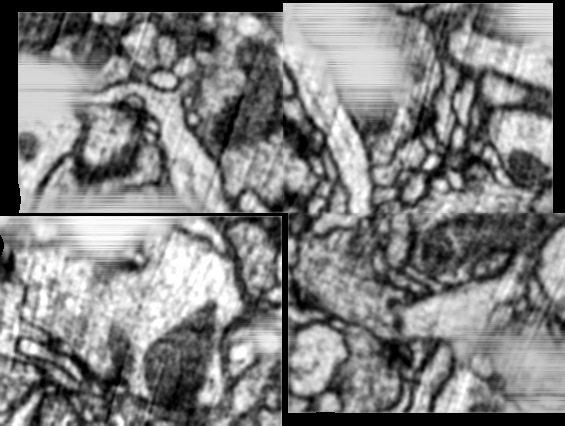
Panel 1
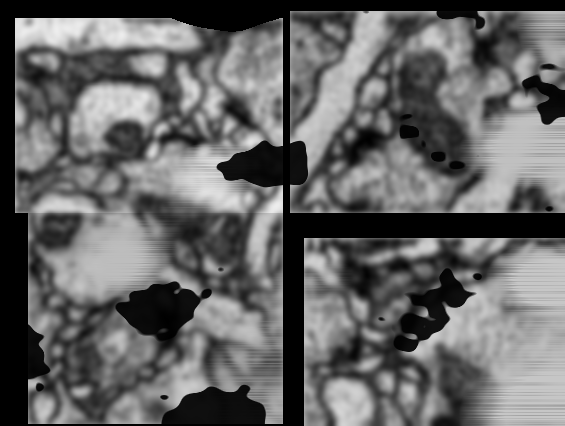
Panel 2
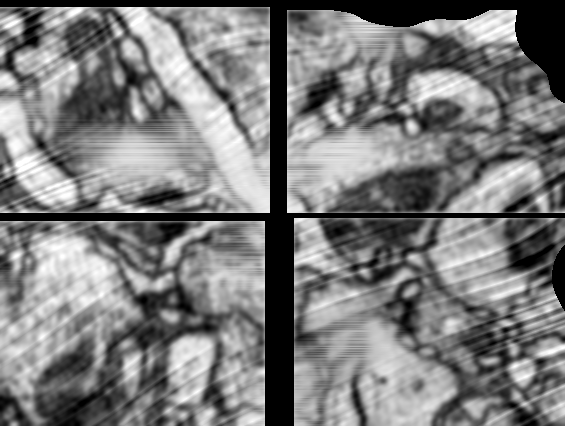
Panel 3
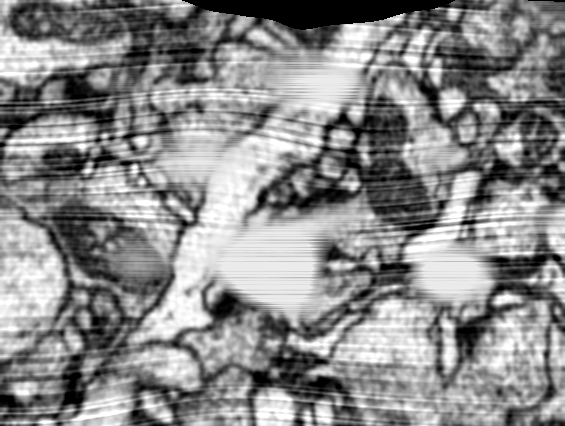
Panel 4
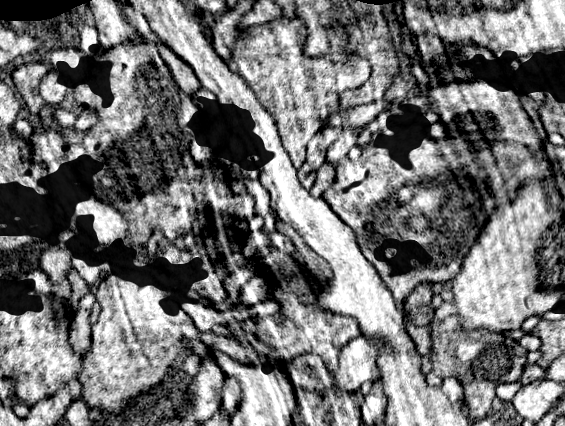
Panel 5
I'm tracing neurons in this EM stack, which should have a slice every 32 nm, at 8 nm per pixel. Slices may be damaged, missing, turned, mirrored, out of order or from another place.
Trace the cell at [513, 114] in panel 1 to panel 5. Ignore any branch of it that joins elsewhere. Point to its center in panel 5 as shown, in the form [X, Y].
[482, 111]

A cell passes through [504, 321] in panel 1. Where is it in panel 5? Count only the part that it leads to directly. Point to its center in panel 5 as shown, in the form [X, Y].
[521, 271]

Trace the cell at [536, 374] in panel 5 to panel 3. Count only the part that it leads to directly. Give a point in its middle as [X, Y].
[514, 350]

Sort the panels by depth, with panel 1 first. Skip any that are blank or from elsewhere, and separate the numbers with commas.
1, 2, 3, 4, 5

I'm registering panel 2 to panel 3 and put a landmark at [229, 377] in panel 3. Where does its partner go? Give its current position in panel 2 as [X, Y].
[314, 424]

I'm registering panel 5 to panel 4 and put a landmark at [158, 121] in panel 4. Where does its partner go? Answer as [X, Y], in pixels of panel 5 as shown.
[348, 97]

